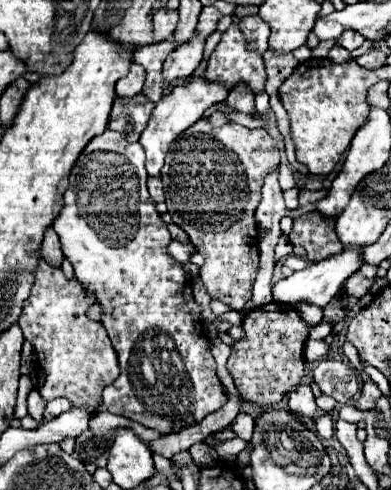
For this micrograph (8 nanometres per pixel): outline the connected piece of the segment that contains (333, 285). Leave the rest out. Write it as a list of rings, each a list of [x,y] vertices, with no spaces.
[[[347,247],[339,255],[327,257],[323,261],[319,261],[319,263],[313,263],[307,269],[295,271],[291,277],[275,283],[273,285],[273,299],[279,301],[279,303],[287,303],[287,305],[309,301],[311,305],[325,307],[339,293],[341,283],[347,281],[353,273],[357,273],[361,269],[361,265],[363,265],[363,261],[361,261],[361,247]]]

